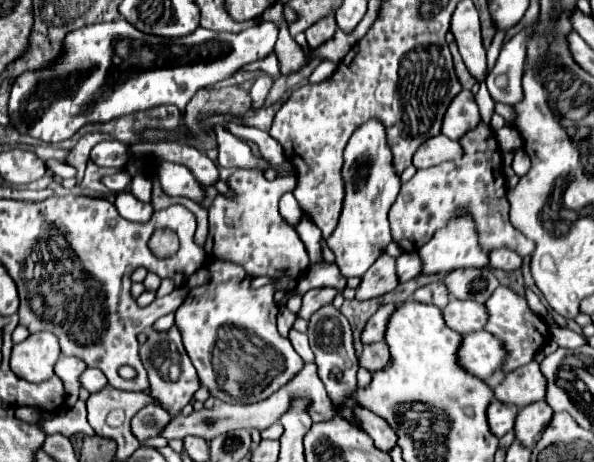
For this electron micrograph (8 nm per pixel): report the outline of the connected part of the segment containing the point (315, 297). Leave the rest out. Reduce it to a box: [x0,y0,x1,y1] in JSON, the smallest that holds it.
[296,287,338,321]

